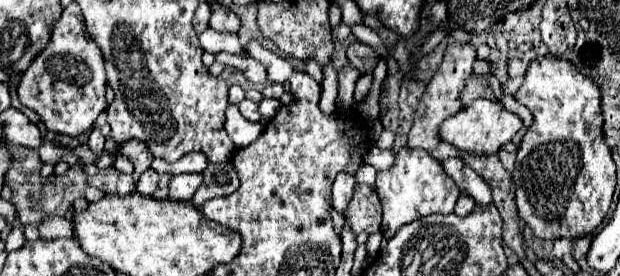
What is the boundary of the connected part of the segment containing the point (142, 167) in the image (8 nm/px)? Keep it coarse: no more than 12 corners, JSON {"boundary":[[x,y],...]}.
{"boundary":[[136,139],[120,145],[134,163],[134,183],[150,167],[154,157],[146,143]]}

